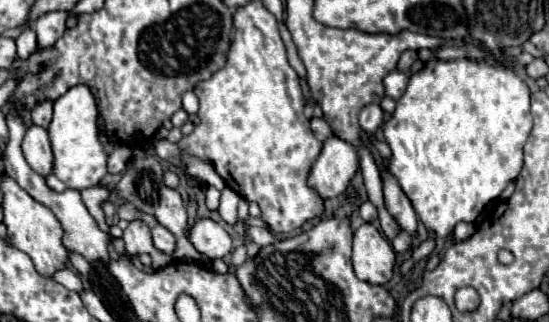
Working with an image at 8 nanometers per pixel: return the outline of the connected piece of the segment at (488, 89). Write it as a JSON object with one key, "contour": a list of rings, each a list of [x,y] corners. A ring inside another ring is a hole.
{"contour":[[[454,59],[454,61],[428,61],[424,65],[424,69],[420,73],[414,73],[410,77],[410,83],[408,83],[408,89],[406,93],[398,99],[398,105],[396,105],[396,111],[392,113],[392,119],[388,119],[382,127],[384,131],[384,137],[386,137],[386,143],[390,145],[390,163],[388,163],[388,171],[390,175],[394,175],[398,179],[398,183],[402,185],[402,191],[406,193],[406,197],[412,201],[412,207],[416,211],[416,215],[422,219],[422,223],[426,225],[428,231],[434,233],[436,239],[444,239],[446,235],[452,233],[452,229],[456,227],[456,223],[460,221],[466,221],[466,223],[472,223],[476,221],[476,217],[482,213],[482,209],[500,197],[500,193],[506,189],[506,185],[510,181],[514,181],[518,177],[518,173],[522,171],[522,147],[530,135],[530,129],[532,129],[532,115],[530,115],[530,91],[526,87],[526,83],[508,67],[500,65],[500,67],[494,67],[494,65],[486,65],[486,63],[478,63],[478,61],[472,61],[472,59]]]}

